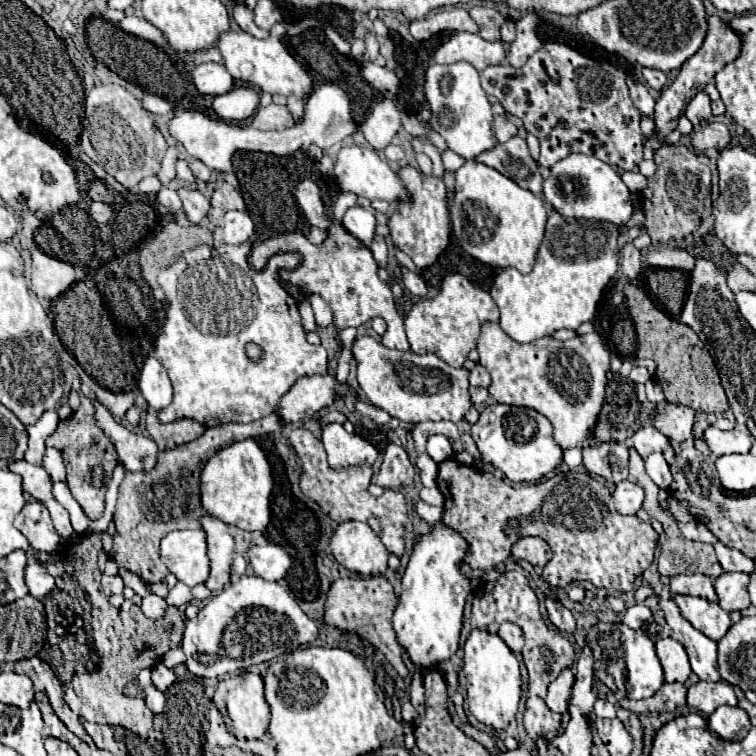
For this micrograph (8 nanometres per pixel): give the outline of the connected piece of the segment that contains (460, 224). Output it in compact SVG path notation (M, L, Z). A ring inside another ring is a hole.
M467 161L457 169L455 179L455 199L449 207L449 215L457 243L481 263L501 269L513 267L521 273L529 273L535 265L537 249L545 233L547 209L543 199L521 189L499 171L475 161Z

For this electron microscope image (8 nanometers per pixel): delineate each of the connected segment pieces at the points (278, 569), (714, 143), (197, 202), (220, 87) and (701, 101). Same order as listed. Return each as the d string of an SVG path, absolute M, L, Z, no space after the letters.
M267 543L263 547L253 545L247 551L249 563L257 577L263 577L267 581L279 581L285 577L287 569L291 567L291 557L283 551L283 547Z
M709 123L705 129L695 129L691 133L691 143L695 151L703 149L723 149L731 141L731 133L725 123Z
M179 187L179 197L183 201L183 211L187 215L187 219L197 225L201 223L201 219L207 215L209 211L209 199L205 195L201 195L199 191L193 191L193 189L185 189L185 187Z
M203 63L191 69L193 85L203 95L223 95L233 89L233 77L221 63Z
M703 89L689 101L689 105L685 109L685 115L689 117L689 121L693 125L699 125L701 121L711 117L711 99Z

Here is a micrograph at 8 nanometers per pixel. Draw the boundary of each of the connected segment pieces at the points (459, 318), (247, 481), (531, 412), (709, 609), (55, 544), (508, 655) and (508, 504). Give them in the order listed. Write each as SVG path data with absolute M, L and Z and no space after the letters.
M455 273L443 279L443 287L435 297L425 297L413 303L411 311L405 315L405 331L413 353L437 353L451 367L461 367L469 351L475 347L481 323L497 319L499 309L493 303L491 295L467 281L463 275Z
M245 439L229 447L219 449L203 467L199 477L201 505L203 509L227 525L235 525L243 531L263 531L269 523L271 509L269 497L273 489L271 467L263 449L255 439Z
M501 403L487 405L479 421L471 427L471 435L479 447L481 459L501 469L513 483L535 483L563 461L563 449L553 439L549 419L535 409Z
M677 595L673 601L679 605L681 615L693 625L699 627L709 639L719 641L723 635L729 631L733 625L729 613L725 613L717 603L711 603L701 597L691 597L691 595Z
M29 501L15 517L15 527L27 537L29 545L37 551L51 553L63 547L63 539L53 527L49 511L39 501Z
M473 629L465 643L463 663L465 663L463 671L467 675L469 711L481 723L501 731L515 719L519 699L521 699L521 673L519 673L519 663L515 655L497 633Z
M455 459L439 463L437 487L445 497L443 523L455 529L469 545L463 561L481 569L493 569L511 555L511 547L527 535L537 535L553 549L553 559L542 576L551 587L567 587L573 581L591 581L607 591L633 591L635 577L653 561L657 533L651 523L635 515L619 515L609 489L583 473L559 473L537 485L513 487L495 479L489 471L467 467Z

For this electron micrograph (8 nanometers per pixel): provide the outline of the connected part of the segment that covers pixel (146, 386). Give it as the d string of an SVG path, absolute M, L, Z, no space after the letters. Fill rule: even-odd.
M147 357L147 361L143 363L139 375L139 389L147 399L149 407L153 407L155 411L171 403L171 381L165 367L155 357Z

